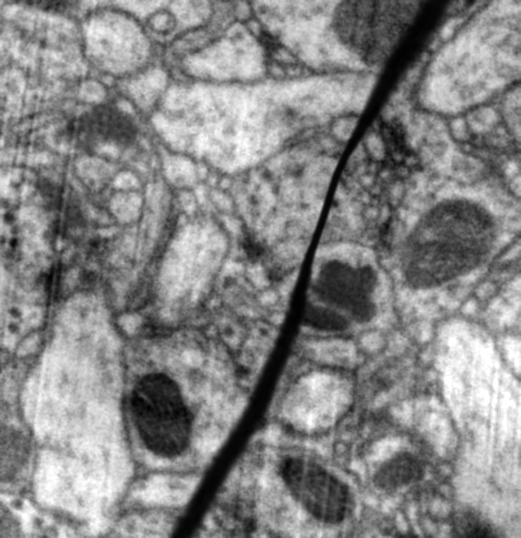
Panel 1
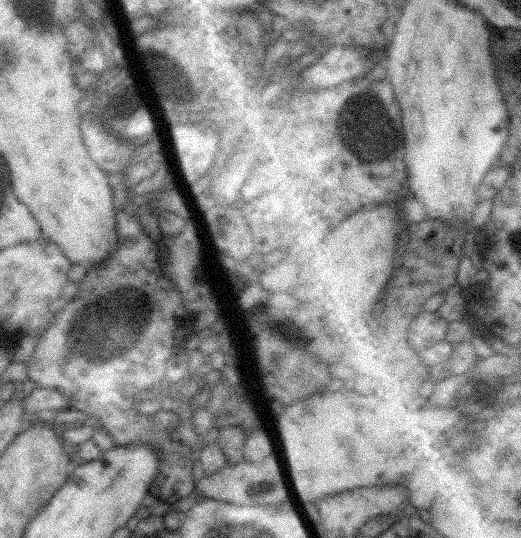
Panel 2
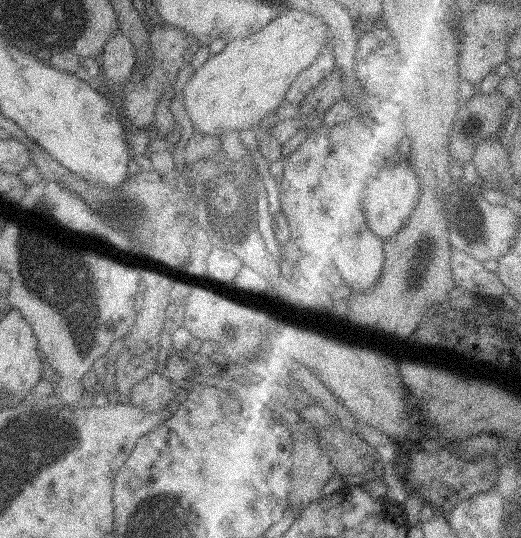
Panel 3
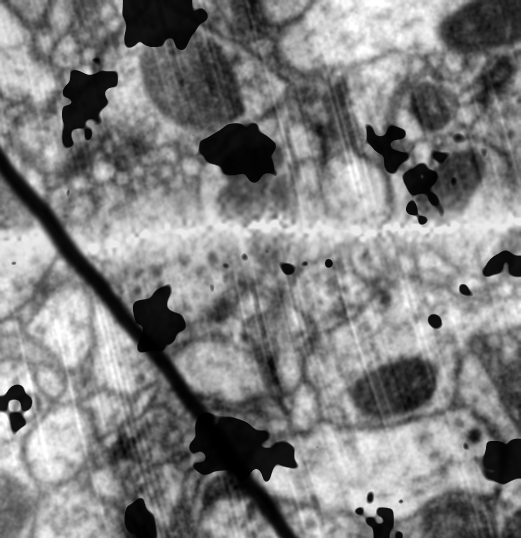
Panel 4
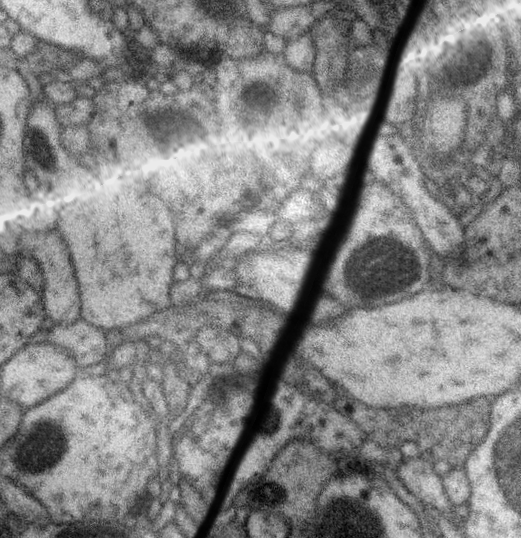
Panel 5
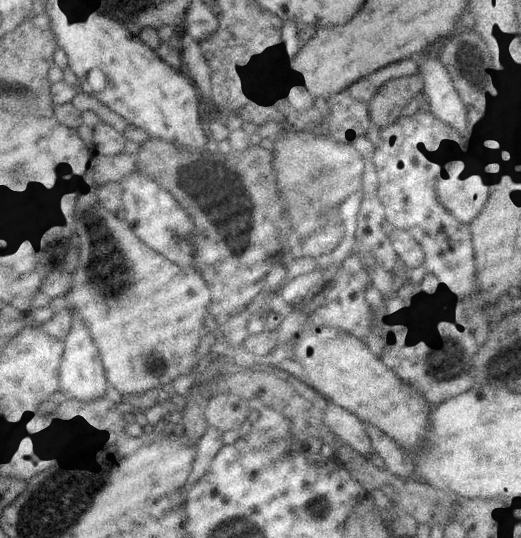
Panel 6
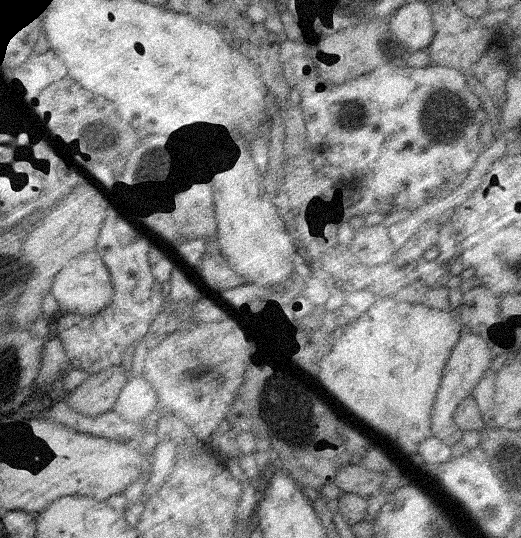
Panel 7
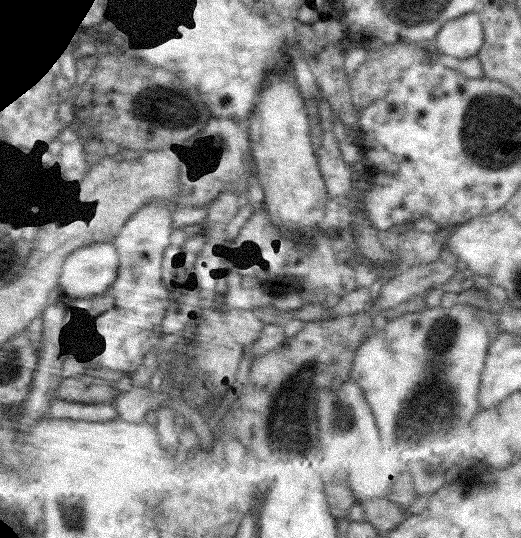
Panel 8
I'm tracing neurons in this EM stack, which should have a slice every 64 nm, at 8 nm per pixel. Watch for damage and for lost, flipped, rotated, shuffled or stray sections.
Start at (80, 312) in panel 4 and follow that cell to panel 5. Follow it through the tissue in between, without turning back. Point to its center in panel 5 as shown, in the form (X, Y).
(61, 299)

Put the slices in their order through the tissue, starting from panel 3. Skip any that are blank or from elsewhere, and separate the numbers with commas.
3, 8, 6, 7, 5, 2, 1, 4

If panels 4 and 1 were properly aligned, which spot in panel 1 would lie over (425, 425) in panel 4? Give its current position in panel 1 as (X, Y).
(115, 437)

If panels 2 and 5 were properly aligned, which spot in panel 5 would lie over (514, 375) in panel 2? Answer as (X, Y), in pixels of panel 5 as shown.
(169, 424)

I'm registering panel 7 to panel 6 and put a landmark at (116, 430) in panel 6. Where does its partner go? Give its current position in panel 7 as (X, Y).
(480, 289)

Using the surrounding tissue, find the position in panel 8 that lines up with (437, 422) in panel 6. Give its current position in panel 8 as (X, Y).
(257, 106)

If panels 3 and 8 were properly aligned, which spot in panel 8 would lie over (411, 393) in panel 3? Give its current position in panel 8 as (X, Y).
(248, 73)

